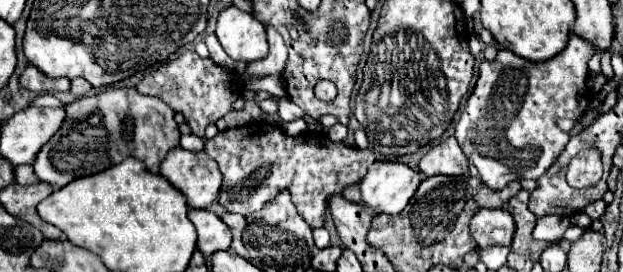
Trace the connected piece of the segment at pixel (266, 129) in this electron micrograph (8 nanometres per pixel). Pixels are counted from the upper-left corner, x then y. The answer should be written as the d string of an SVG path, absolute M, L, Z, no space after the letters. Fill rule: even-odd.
M267 121L219 131L213 139L205 141L205 151L219 163L223 173L219 203L227 211L251 215L263 209L263 205L279 191L287 189L293 197L293 205L313 229L325 225L329 199L341 195L345 187L359 183L369 165L375 163L375 153L369 149L361 151L345 143L335 143L321 131L307 131L307 135L289 137L279 125Z

